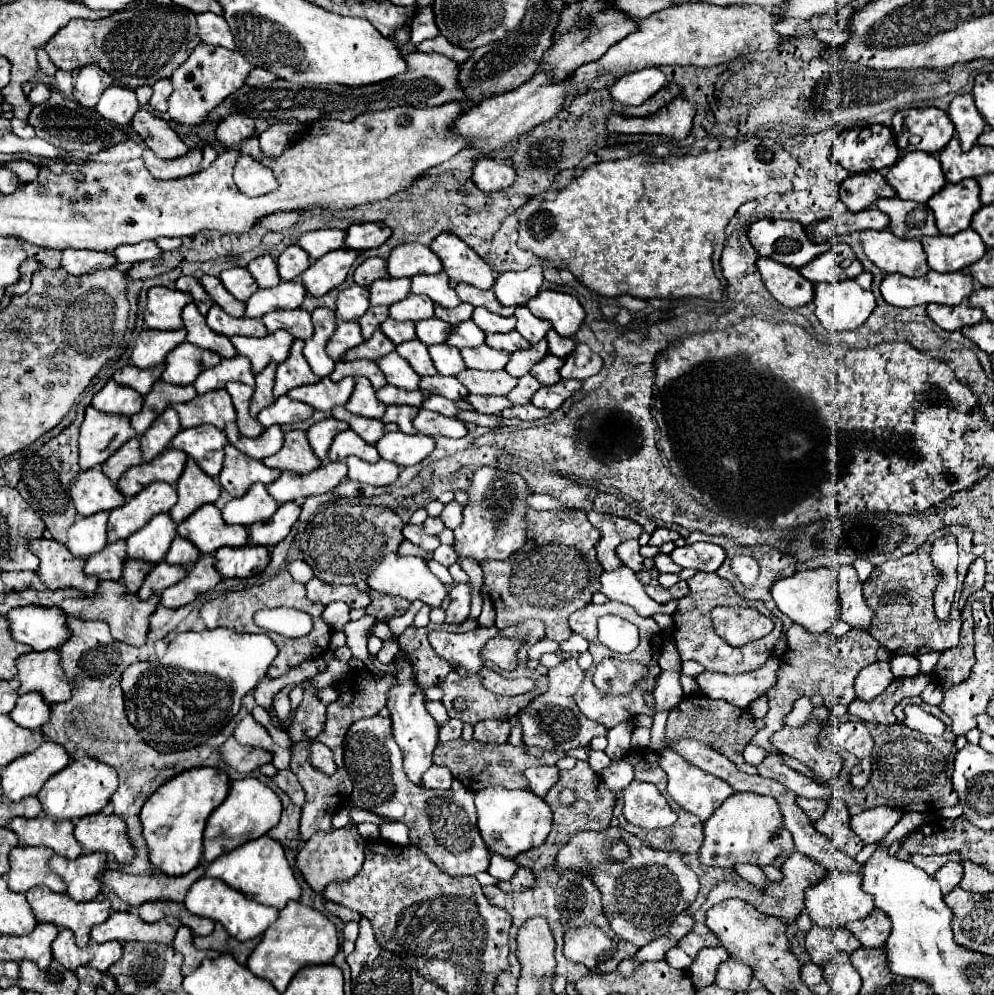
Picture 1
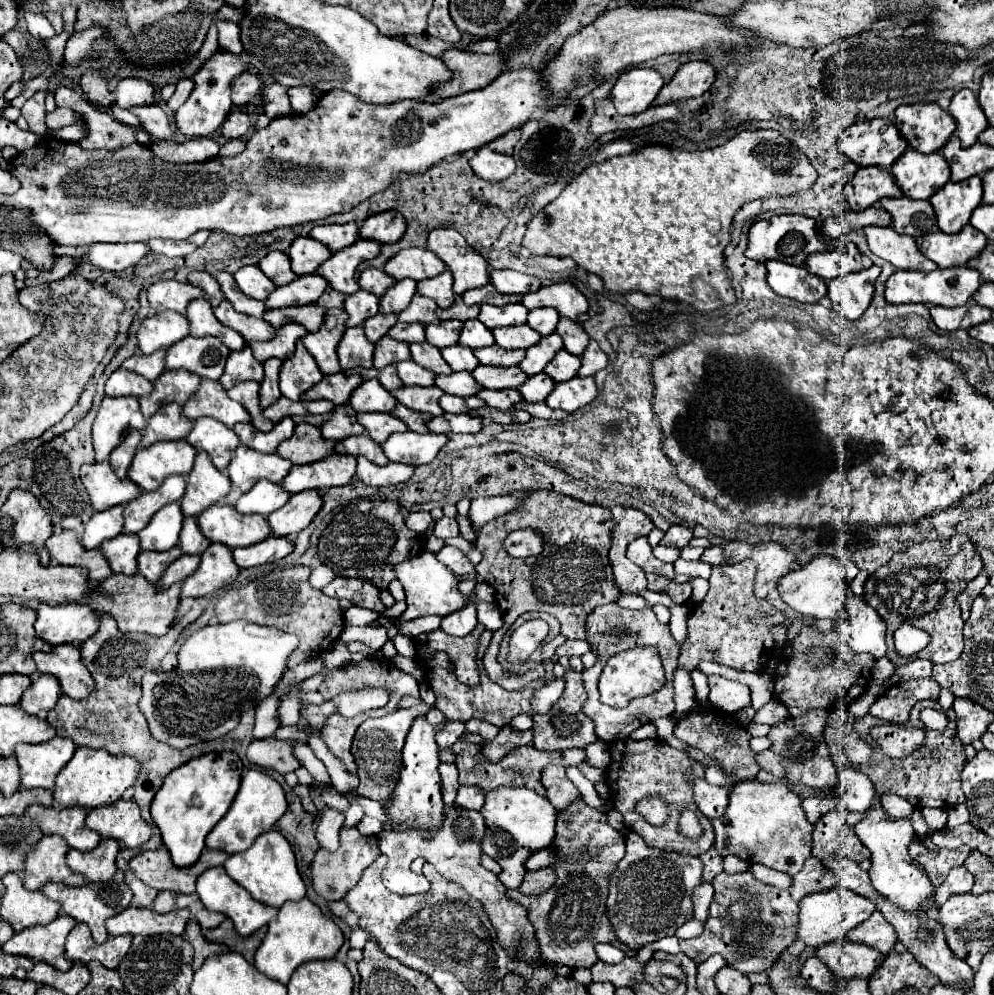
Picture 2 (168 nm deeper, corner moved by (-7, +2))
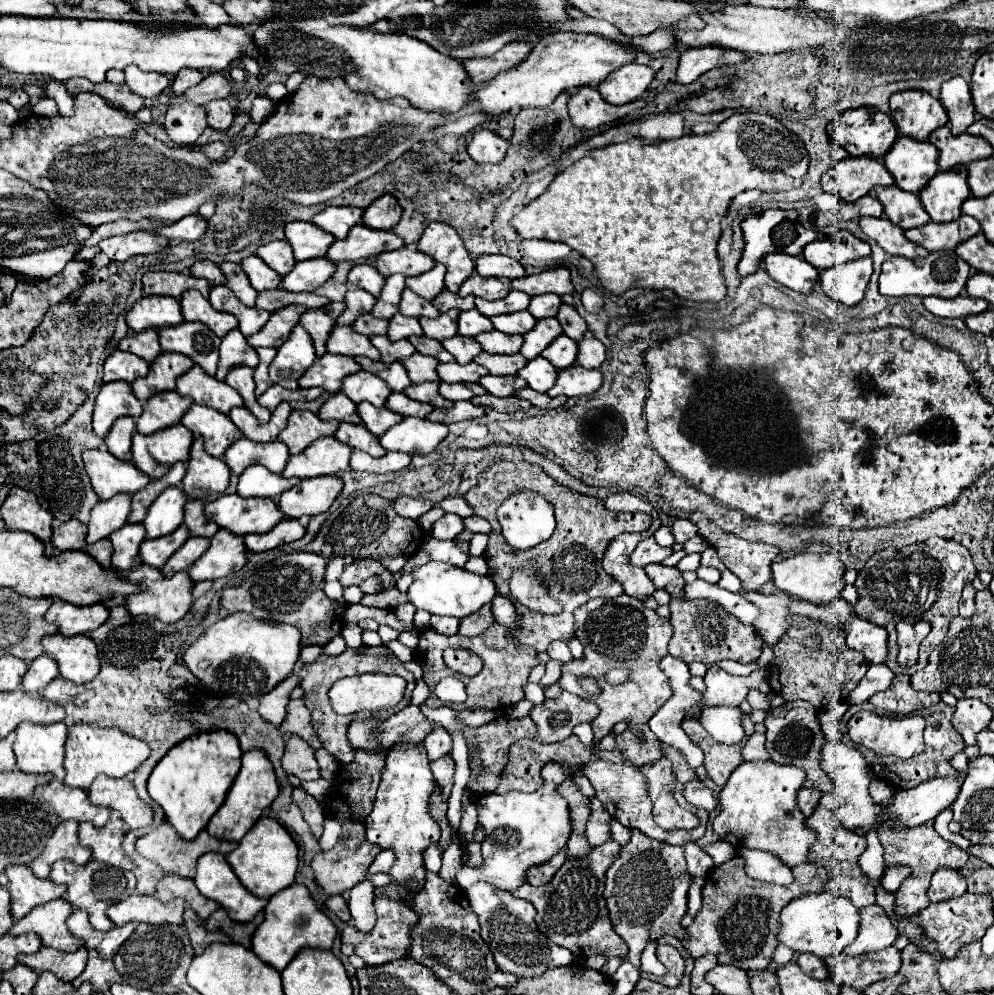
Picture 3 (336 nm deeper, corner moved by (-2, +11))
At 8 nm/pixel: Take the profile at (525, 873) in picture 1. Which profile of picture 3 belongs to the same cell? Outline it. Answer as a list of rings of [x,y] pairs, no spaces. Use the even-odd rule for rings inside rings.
[[[557,852],[557,856],[553,856],[551,860],[547,860],[545,864],[539,864],[539,866],[529,868],[527,882],[531,886],[543,886],[543,884],[547,884],[565,860],[567,860],[567,854],[565,852]]]

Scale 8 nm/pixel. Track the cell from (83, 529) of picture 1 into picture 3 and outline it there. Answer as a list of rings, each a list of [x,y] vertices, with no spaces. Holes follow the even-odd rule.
[[[117,494],[109,500],[101,500],[93,510],[87,524],[87,540],[89,544],[107,538],[111,532],[125,526],[127,516],[131,512],[131,496]]]

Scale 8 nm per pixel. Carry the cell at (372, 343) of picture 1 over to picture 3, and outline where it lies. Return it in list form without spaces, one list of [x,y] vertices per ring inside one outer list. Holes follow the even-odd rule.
[[[371,336],[371,344],[381,352],[381,362],[385,362],[385,364],[399,362],[415,352],[415,348],[411,346],[409,340],[391,342],[387,336]]]

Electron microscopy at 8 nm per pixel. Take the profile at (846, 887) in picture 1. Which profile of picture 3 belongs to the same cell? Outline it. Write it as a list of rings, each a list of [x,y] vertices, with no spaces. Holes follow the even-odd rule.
[[[823,890],[817,894],[805,894],[791,900],[791,904],[783,908],[779,920],[781,944],[793,948],[795,952],[811,952],[819,958],[829,958],[843,952],[845,946],[855,940],[859,926],[859,910],[851,900]]]

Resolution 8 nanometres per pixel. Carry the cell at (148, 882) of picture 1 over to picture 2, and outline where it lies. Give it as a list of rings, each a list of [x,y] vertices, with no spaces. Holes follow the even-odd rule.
[[[166,847],[160,849],[148,849],[140,855],[136,855],[130,861],[130,869],[136,873],[138,879],[142,879],[146,885],[162,891],[178,891],[178,893],[194,893],[194,885],[200,873],[204,873],[210,867],[224,865],[228,855],[224,851],[212,851],[204,849],[200,859],[190,867],[174,867],[172,857]]]

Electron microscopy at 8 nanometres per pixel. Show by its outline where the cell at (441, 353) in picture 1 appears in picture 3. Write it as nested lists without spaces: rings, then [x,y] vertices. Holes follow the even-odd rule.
[[[453,336],[441,342],[445,346],[445,350],[449,354],[453,354],[455,362],[459,364],[469,364],[473,360],[473,356],[477,356],[481,352],[481,346],[477,344],[475,338],[465,338],[465,336]]]

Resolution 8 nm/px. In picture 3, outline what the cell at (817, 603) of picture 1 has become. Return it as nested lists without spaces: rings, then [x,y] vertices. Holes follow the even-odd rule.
[[[805,552],[805,554],[791,556],[783,562],[775,562],[773,564],[773,584],[781,592],[785,592],[787,596],[825,606],[825,604],[831,604],[835,598],[841,596],[841,590],[845,586],[843,572],[845,572],[845,566],[837,554]]]

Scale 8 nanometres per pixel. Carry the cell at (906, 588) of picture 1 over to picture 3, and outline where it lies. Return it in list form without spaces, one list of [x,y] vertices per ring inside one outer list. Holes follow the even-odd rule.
[[[929,538],[919,544],[909,544],[901,550],[897,548],[885,548],[881,552],[875,552],[865,568],[859,572],[855,588],[859,592],[859,600],[855,604],[855,610],[859,616],[867,618],[869,622],[883,626],[889,632],[889,656],[885,658],[885,664],[895,672],[895,674],[913,674],[921,668],[925,668],[927,658],[941,640],[945,640],[945,632],[949,630],[951,618],[957,616],[957,606],[961,598],[961,590],[965,584],[973,582],[977,570],[973,564],[973,558],[965,546],[961,546],[955,540],[945,540],[945,538]],[[933,556],[933,560],[931,560]],[[907,584],[907,594],[899,594],[897,590]],[[921,596],[925,602],[921,602]],[[899,620],[927,620],[933,630],[921,642],[919,658],[915,666],[911,668],[901,668],[895,662],[895,654],[898,654],[897,633],[895,624]]]

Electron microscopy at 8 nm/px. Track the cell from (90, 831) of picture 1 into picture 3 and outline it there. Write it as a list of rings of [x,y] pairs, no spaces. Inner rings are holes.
[[[97,776],[89,788],[89,800],[95,806],[109,808],[131,830],[147,828],[153,822],[153,810],[141,802],[133,784],[125,778],[113,780],[109,776]]]

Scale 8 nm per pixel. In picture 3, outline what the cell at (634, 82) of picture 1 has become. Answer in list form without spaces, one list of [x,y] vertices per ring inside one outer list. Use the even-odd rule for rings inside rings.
[[[629,62],[619,70],[611,72],[599,84],[599,92],[609,104],[621,106],[641,98],[653,78],[655,78],[655,70],[651,66]]]

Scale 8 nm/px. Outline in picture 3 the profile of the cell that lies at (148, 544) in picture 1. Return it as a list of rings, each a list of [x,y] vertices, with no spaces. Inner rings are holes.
[[[177,486],[167,488],[161,496],[149,506],[149,512],[143,520],[147,538],[161,538],[175,532],[183,522],[183,504],[187,502],[185,492]]]

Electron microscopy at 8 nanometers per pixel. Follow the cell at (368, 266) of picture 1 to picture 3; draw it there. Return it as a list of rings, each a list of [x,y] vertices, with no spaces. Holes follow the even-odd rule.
[[[357,264],[349,272],[349,284],[357,286],[357,288],[363,288],[367,292],[373,292],[373,296],[379,296],[381,288],[383,288],[383,282],[385,282],[385,276],[381,276],[377,272],[377,268],[369,266],[369,264]]]

